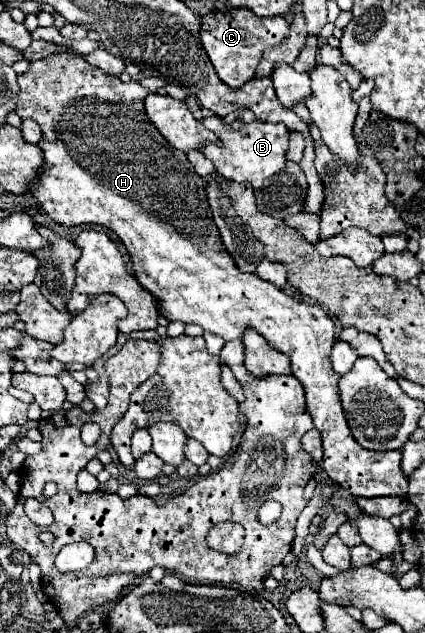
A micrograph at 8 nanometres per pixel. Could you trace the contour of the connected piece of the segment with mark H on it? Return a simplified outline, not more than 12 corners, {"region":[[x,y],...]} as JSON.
{"region":[[81,56],[19,76],[63,226],[125,244],[161,316],[291,360],[351,496],[407,494],[349,434],[327,310],[241,272],[149,94]]}

